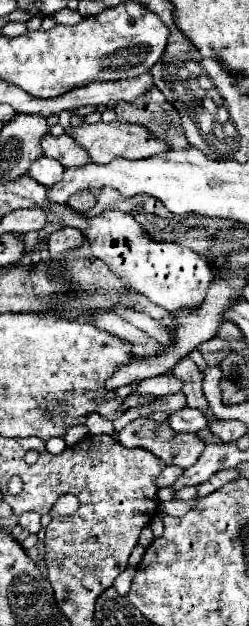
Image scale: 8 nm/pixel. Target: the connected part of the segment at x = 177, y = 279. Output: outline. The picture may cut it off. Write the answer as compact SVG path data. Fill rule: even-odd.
M58 205L58 207L50 207L48 211L50 215L50 223L54 225L72 225L72 227L78 227L80 231L84 231L84 235L88 237L90 241L90 247L92 247L92 253L96 259L104 261L114 273L118 273L134 291L146 295L152 303L164 307L166 311L178 311L178 309L196 309L200 307L202 299L206 297L206 289L208 285L214 281L214 269L194 251L190 251L188 247L180 245L180 243L160 243L160 241L154 241L150 239L144 229L136 223L136 219L132 219L132 215L128 213L122 213L122 211L104 211L100 213L98 217L94 219L86 219L84 215L72 211L68 205Z

